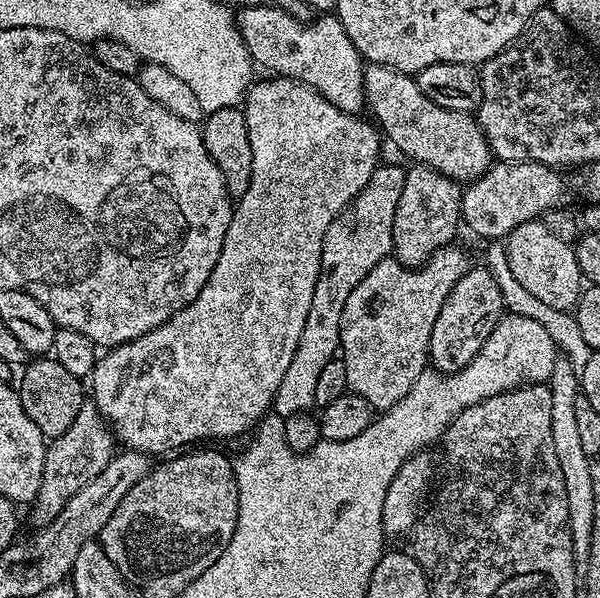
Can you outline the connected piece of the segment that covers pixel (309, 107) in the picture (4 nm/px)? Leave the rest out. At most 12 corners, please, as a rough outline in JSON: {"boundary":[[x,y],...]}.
{"boundary":[[244,95],[252,184],[200,296],[88,379],[127,450],[253,431],[383,139]]}

